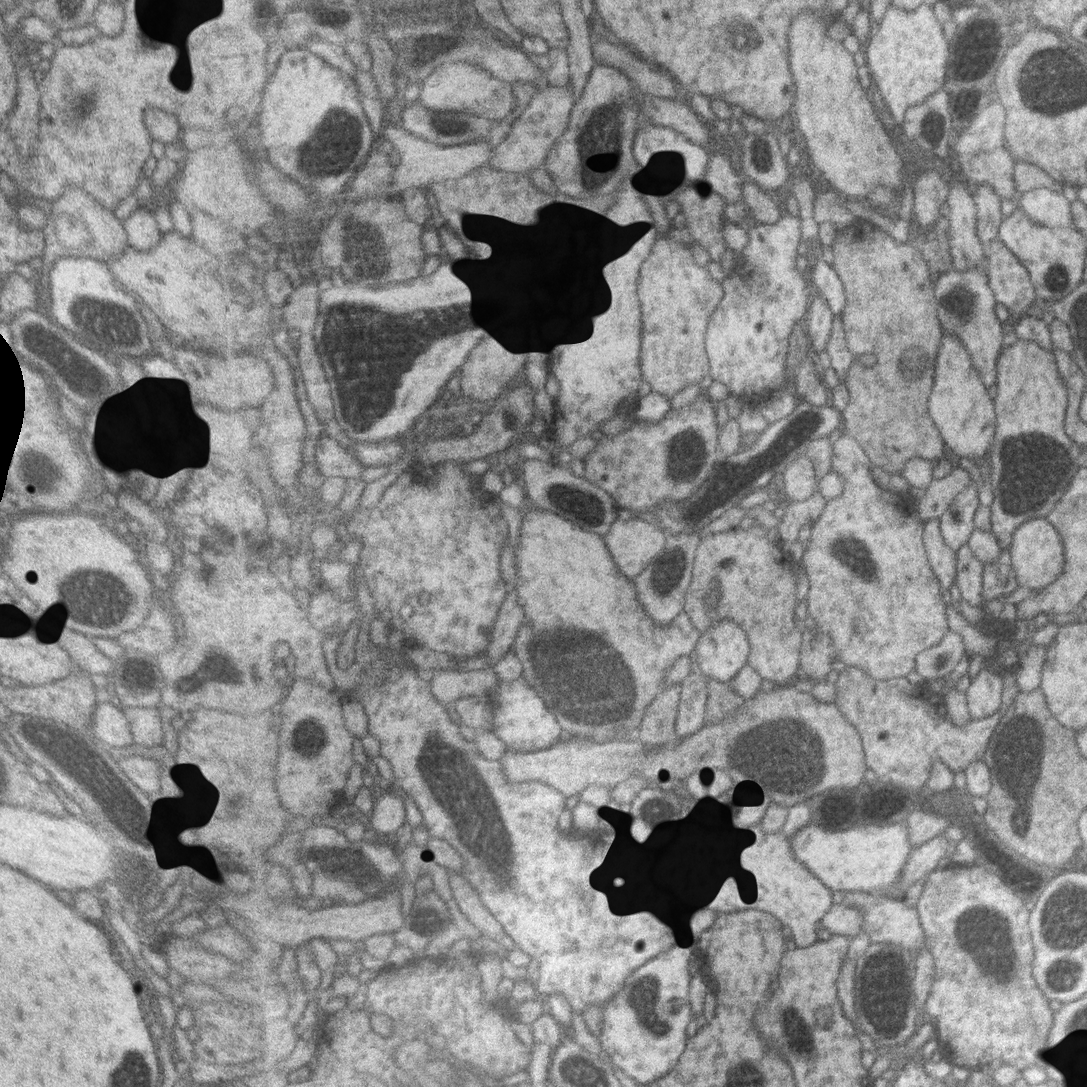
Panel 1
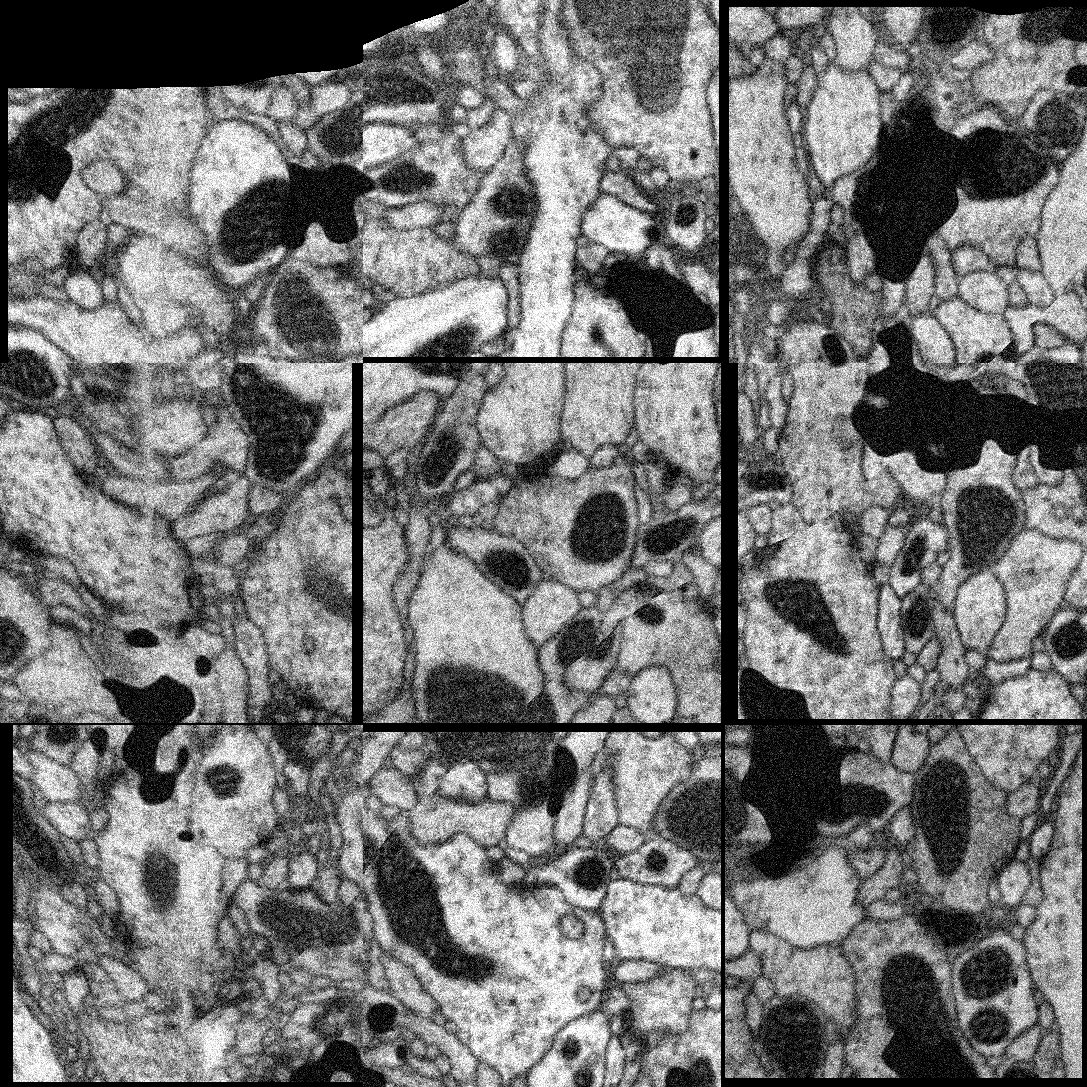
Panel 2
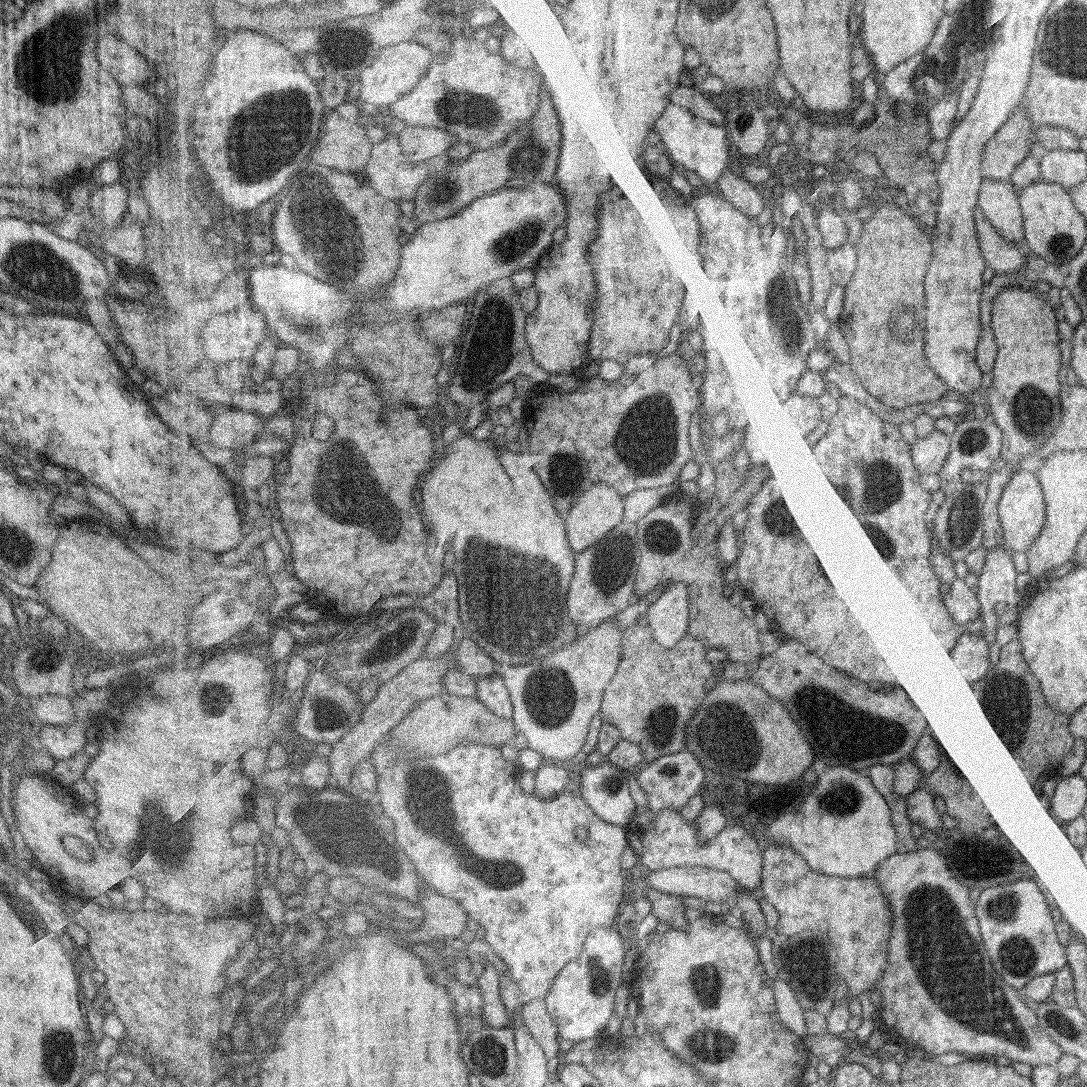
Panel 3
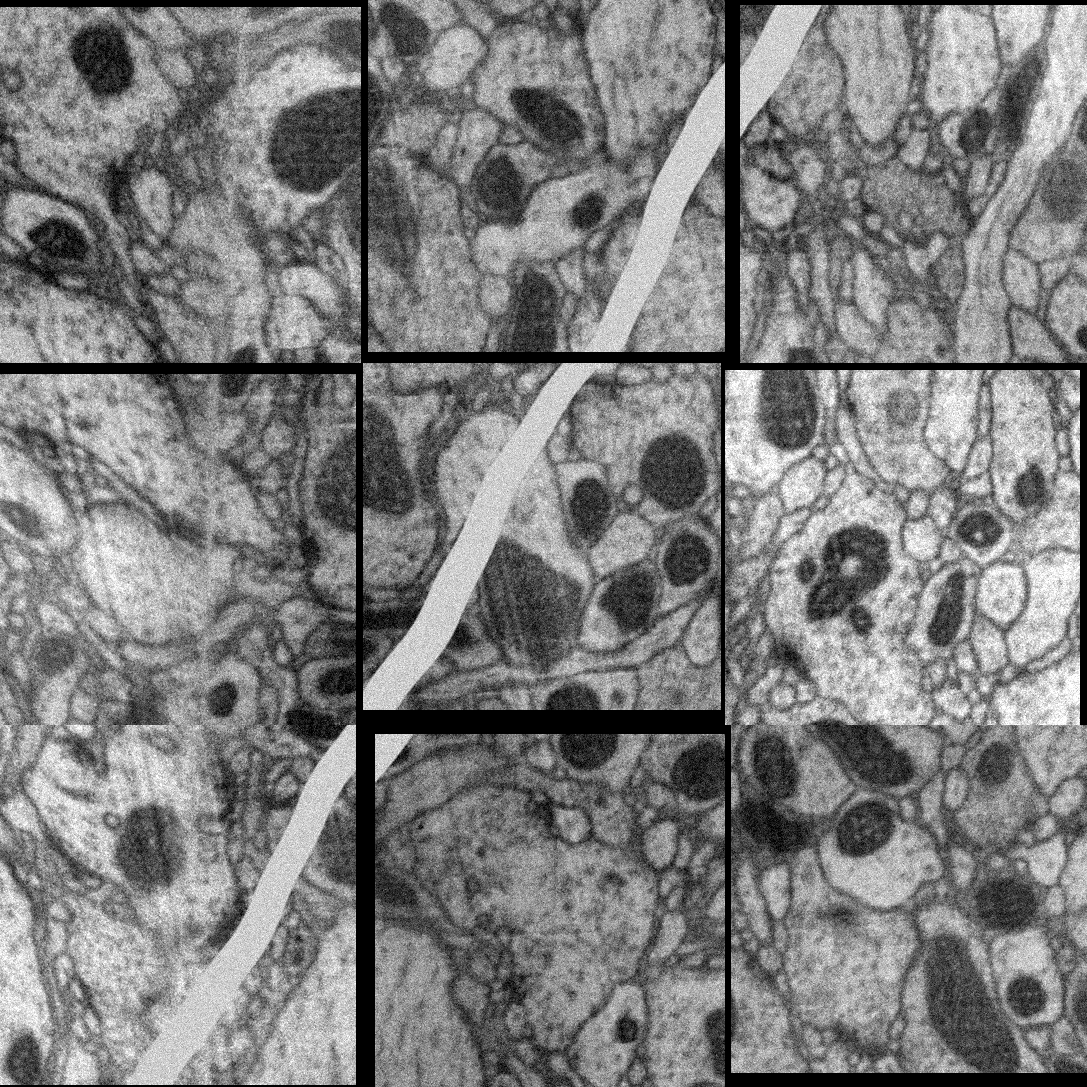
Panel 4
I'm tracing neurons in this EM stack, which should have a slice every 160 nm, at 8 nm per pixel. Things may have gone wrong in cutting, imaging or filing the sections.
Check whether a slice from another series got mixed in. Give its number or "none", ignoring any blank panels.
none

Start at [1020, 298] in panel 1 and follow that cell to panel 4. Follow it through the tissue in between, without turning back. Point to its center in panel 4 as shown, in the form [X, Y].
[1022, 278]

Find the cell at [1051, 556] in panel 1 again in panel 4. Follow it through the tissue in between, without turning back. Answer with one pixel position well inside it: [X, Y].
[1002, 589]

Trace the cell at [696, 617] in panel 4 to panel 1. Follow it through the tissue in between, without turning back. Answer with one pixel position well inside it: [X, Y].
[724, 651]

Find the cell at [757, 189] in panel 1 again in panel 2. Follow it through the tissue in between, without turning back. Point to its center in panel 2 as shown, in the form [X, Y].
[700, 277]

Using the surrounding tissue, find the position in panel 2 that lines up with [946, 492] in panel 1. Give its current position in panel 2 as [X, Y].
[901, 545]

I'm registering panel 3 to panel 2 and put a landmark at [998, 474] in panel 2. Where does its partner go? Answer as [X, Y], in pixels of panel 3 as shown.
[1047, 382]

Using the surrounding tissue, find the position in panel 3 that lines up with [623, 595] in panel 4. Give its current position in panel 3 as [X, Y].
[591, 574]

